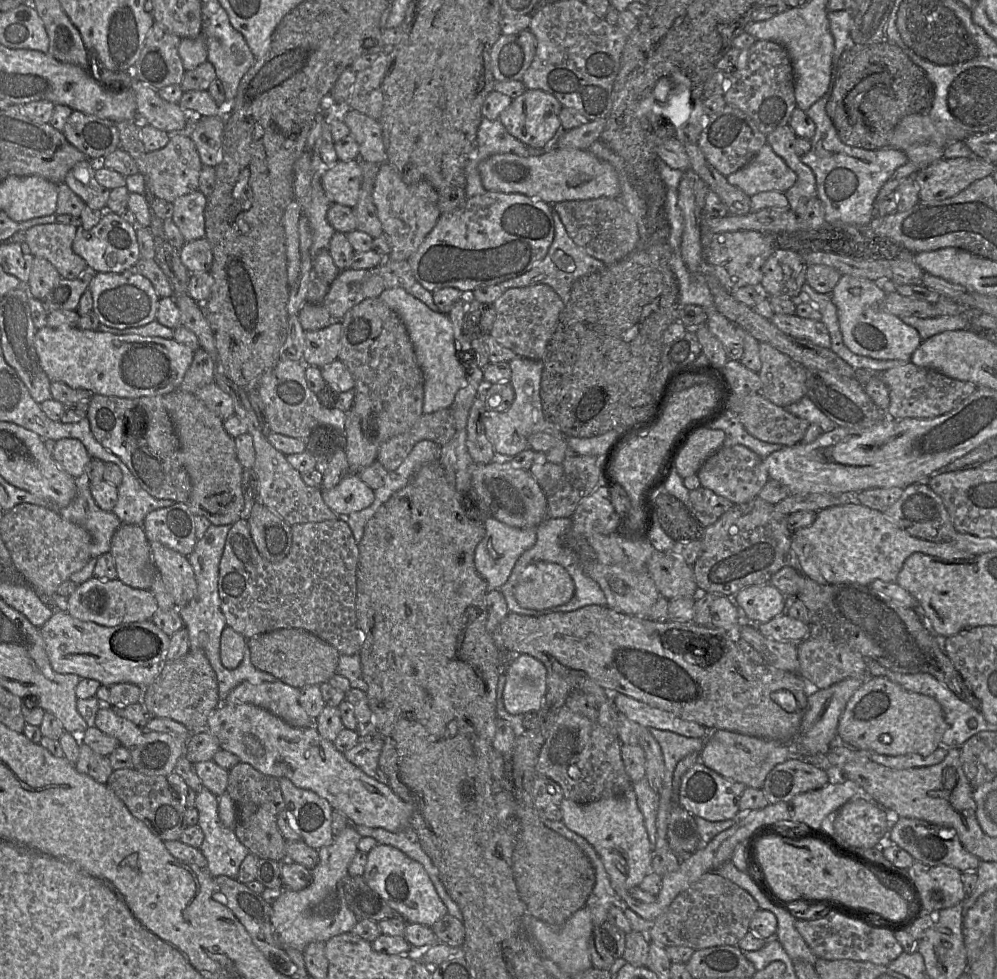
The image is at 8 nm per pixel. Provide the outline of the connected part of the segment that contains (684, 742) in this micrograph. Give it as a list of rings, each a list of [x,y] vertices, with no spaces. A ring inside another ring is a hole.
[[[648,729],[661,747],[668,783],[672,783],[678,762],[690,754],[700,753],[706,741],[700,738],[685,737],[670,731]]]

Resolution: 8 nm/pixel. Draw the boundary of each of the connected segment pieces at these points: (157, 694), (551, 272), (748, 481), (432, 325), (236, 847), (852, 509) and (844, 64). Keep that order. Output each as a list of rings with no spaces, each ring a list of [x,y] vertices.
[[[201,649],[167,662],[151,684],[143,689],[141,702],[155,717],[179,722],[191,731],[205,729],[209,715],[223,702],[218,692],[216,674]]]
[[[552,207],[552,215],[554,219],[555,235],[551,243],[547,255],[539,261],[535,266],[526,273],[506,280],[496,286],[504,286],[504,288],[519,288],[536,284],[546,284],[552,287],[566,304],[570,298],[570,292],[573,283],[580,277],[590,273],[604,269],[607,264],[603,261],[589,255],[584,248],[575,244],[568,235],[564,224],[562,223],[559,214]]]
[[[743,445],[720,448],[704,462],[696,475],[701,487],[712,490],[733,504],[755,499],[770,479],[763,458]]]
[[[386,288],[378,298],[398,314],[407,328],[417,363],[424,377],[423,412],[426,414],[451,408],[456,394],[466,385],[466,363],[470,361],[470,354],[466,355],[468,353],[464,350],[460,354],[457,350],[451,320],[446,314],[432,311],[425,303],[403,288]]]
[[[203,788],[197,795],[194,808],[198,810],[197,826],[204,833],[199,847],[207,859],[206,870],[213,876],[237,879],[239,867],[250,851],[225,827],[218,815],[218,797]]]
[[[858,503],[833,506],[817,512],[815,521],[808,527],[798,529],[791,535],[791,565],[803,576],[819,584],[861,584],[869,586],[875,580],[896,583],[905,560],[913,553],[923,553],[946,559],[963,559],[974,556],[960,550],[950,542],[931,542],[916,538],[899,529],[883,512]]]
[[[887,40],[868,45],[851,44],[839,58],[826,111],[844,144],[877,150],[890,147],[895,126],[903,117],[929,113],[934,97],[934,85],[925,71],[899,46]]]

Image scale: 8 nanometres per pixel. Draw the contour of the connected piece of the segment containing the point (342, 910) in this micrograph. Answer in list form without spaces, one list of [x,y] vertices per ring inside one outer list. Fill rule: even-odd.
[[[353,826],[344,829],[335,837],[332,844],[318,849],[319,862],[311,870],[312,881],[303,890],[293,891],[282,888],[279,897],[273,901],[272,924],[278,943],[284,948],[304,951],[312,942],[327,942],[334,936],[351,932],[359,921],[348,907],[343,894],[343,879],[348,867],[358,852],[358,843],[362,836]]]

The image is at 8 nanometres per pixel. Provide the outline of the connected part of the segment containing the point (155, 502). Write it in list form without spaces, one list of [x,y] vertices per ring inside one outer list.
[[[116,463],[116,465],[122,472],[122,481],[121,484],[117,487],[118,499],[112,512],[119,518],[122,524],[142,525],[143,520],[148,513],[160,508],[172,506],[175,503],[172,500],[156,499],[152,497],[141,488],[138,481],[134,478],[124,463],[123,467],[121,467],[118,463]]]

